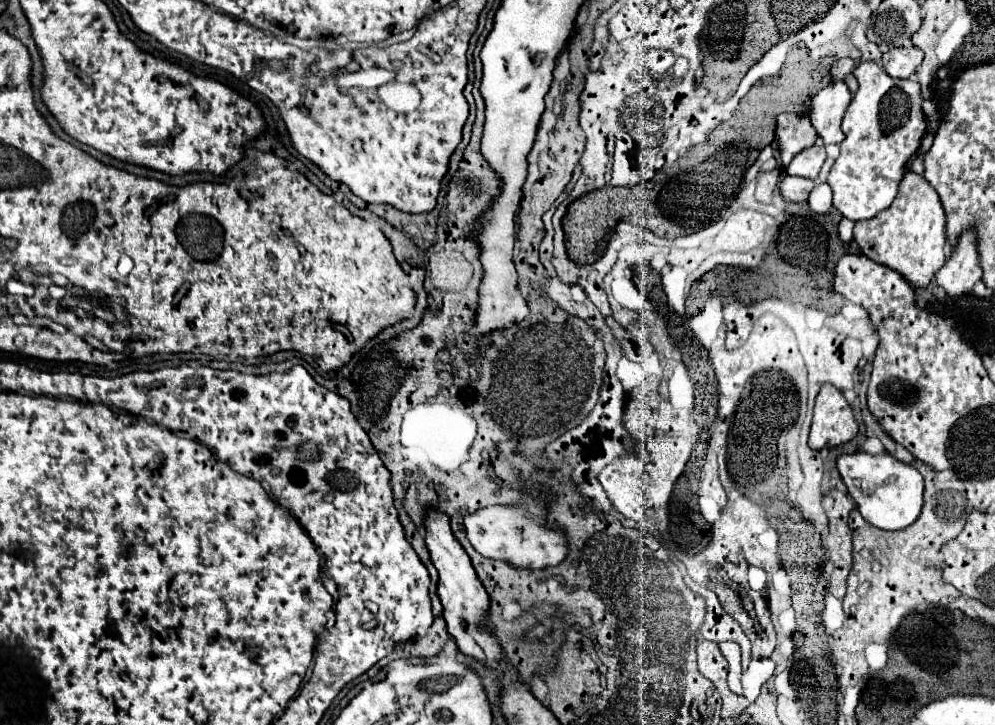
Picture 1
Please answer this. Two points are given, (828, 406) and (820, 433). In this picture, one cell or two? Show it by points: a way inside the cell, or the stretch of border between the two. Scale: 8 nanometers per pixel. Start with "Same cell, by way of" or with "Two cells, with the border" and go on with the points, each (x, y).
Same cell, by way of (820, 420)

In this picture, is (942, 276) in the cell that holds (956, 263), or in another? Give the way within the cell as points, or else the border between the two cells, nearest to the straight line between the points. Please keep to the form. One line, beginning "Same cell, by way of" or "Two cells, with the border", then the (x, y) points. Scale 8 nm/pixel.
Same cell, by way of (949, 270)

